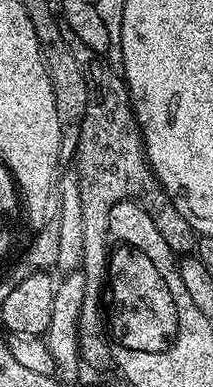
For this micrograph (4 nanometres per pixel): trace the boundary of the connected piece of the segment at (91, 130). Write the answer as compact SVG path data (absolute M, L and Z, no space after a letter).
M63 25L60 36L68 44L68 52L76 56L78 66L86 73L86 82L90 85L88 104L80 128L80 140L72 162L76 164L78 183L80 184L80 209L84 219L84 260L80 269L86 281L84 300L80 307L78 322L79 356L81 361L94 370L102 370L111 365L108 330L104 325L104 310L98 307L98 293L103 293L108 278L108 216L112 208L121 202L135 202L152 216L152 224L160 228L160 236L175 255L186 256L195 249L196 235L192 224L176 212L176 206L160 180L150 170L146 159L146 147L142 145L142 133L134 119L134 105L130 102L130 93L126 81L115 67L106 61L103 55L96 53L72 28Z

